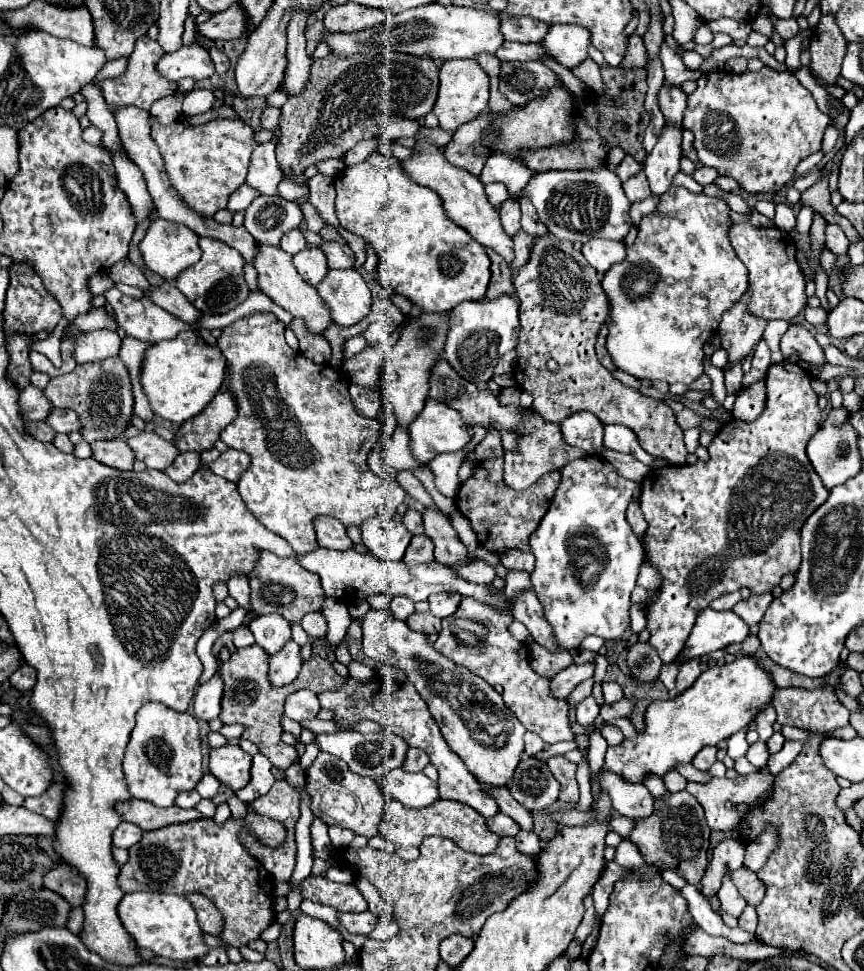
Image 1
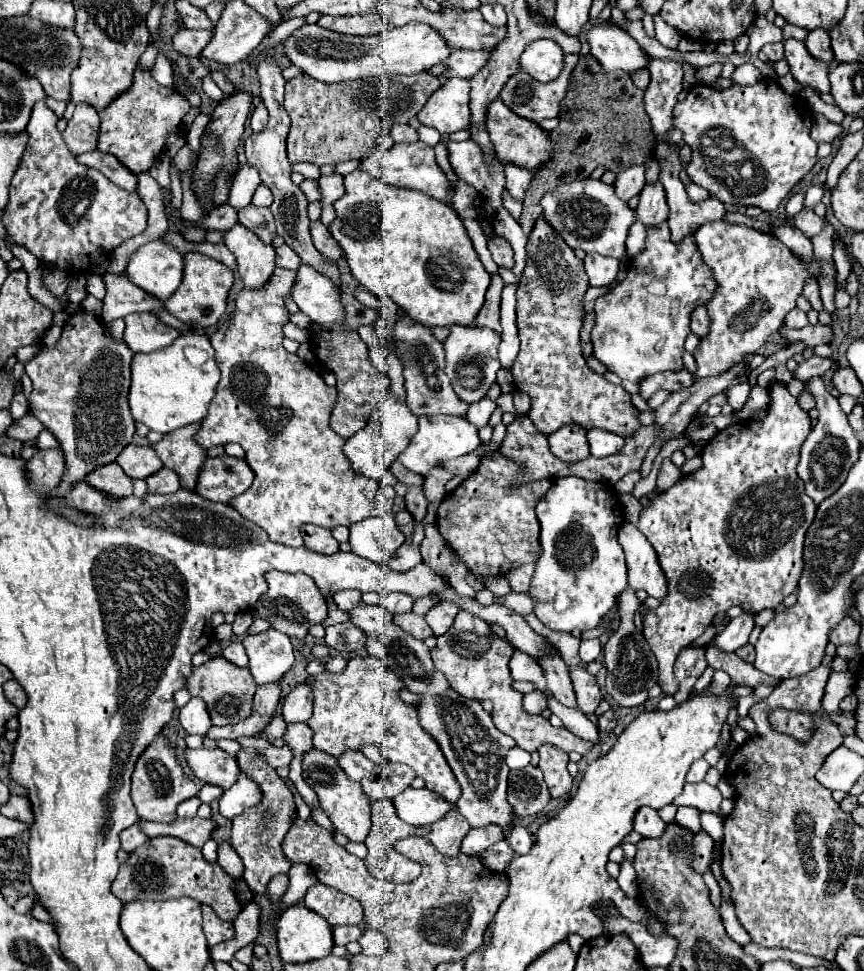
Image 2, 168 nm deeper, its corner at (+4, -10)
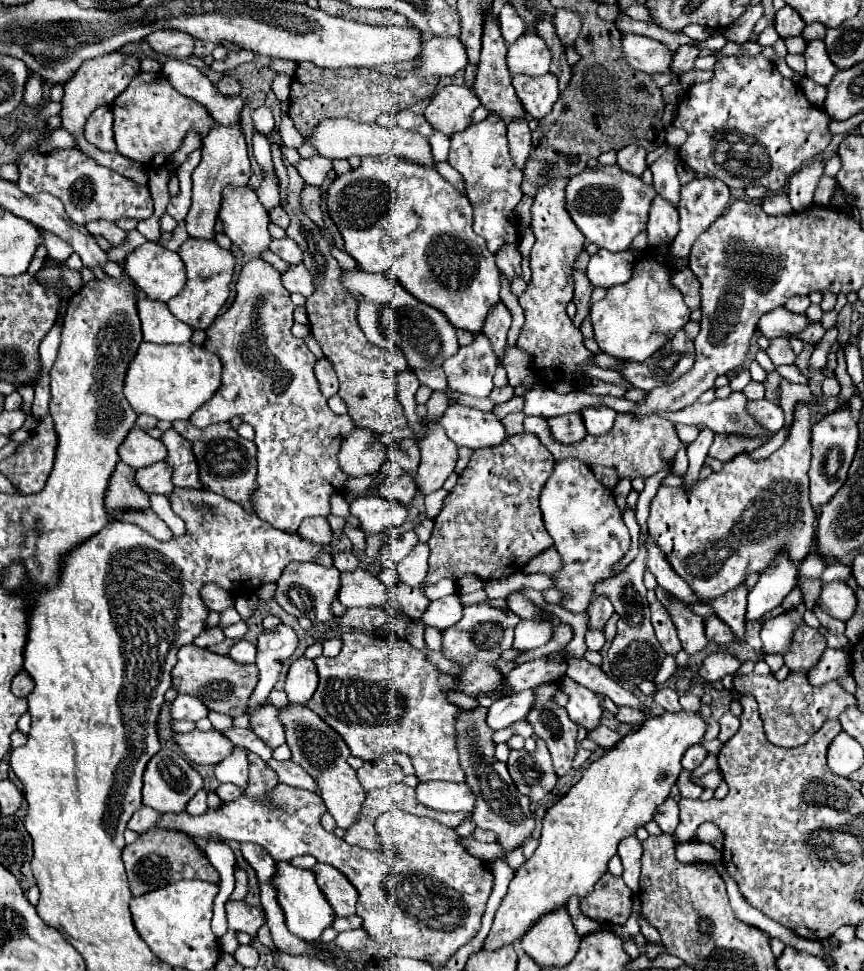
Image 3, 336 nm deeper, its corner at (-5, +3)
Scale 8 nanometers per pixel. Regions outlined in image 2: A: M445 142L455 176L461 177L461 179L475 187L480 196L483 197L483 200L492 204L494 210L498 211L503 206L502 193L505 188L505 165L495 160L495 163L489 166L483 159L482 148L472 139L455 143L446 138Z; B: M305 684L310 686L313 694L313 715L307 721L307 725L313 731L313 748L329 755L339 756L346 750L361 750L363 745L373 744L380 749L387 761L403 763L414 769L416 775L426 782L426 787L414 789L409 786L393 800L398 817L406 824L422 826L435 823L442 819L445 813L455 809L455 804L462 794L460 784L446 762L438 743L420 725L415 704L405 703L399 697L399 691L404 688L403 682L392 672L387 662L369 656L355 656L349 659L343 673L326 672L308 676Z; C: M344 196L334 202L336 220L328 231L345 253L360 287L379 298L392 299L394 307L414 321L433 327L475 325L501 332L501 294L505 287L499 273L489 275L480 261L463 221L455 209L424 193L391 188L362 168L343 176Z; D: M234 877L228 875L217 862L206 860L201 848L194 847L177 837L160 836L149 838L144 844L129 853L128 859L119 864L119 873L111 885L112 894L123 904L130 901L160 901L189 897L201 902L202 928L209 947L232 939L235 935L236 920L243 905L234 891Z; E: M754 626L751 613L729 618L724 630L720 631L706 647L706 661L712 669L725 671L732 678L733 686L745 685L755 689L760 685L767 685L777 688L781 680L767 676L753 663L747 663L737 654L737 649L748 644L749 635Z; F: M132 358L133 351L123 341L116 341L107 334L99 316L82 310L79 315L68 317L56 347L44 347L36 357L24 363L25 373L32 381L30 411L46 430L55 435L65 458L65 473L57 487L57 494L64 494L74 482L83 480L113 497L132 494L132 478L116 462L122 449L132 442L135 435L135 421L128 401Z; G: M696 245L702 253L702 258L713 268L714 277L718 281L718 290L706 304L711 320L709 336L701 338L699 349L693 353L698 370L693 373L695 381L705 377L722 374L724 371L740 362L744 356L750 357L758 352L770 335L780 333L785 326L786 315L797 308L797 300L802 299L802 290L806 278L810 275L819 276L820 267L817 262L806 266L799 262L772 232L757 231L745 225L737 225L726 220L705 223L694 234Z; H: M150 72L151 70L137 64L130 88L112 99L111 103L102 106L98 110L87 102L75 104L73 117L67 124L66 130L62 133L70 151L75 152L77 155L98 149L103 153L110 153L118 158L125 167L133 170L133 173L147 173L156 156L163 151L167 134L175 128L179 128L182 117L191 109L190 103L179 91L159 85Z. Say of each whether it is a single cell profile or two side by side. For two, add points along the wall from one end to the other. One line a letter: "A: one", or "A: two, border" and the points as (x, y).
A: one
B: two, border (426, 787), (440, 796), (454, 804)
C: two, border (491, 275), (483, 304), (477, 312), (474, 324)
D: two, border (201, 904), (208, 905), (219, 918), (234, 923)
E: two, border (708, 647), (720, 648), (726, 652), (736, 652)
F: two, border (115, 462), (107, 462), (96, 466), (84, 476), (85, 479)
G: one
H: two, border (97, 110), (99, 118), (96, 140), (97, 148)

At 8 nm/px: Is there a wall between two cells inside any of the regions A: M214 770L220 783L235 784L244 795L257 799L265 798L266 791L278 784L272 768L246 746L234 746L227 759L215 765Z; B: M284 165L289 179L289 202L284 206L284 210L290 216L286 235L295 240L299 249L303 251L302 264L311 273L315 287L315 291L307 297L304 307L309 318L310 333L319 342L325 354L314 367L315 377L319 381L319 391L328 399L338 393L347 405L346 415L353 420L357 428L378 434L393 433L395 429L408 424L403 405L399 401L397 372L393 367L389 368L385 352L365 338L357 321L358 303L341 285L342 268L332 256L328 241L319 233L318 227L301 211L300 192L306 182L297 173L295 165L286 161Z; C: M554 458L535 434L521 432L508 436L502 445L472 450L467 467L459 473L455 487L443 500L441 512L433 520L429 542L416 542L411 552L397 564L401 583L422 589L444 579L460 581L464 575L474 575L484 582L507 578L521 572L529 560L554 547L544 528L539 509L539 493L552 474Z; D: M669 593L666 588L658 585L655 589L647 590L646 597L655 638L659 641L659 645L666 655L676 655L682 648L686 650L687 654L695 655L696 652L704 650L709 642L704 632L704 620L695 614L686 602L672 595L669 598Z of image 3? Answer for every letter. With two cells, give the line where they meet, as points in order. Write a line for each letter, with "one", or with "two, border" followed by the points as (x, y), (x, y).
A: two, border (250, 751), (246, 755), (248, 779), (244, 793)
B: two, border (324, 358), (330, 363), (336, 373), (338, 392)
C: two, border (428, 543), (427, 568), (420, 583), (421, 586)
D: two, border (654, 589), (657, 600), (667, 612), (674, 625), (682, 647)

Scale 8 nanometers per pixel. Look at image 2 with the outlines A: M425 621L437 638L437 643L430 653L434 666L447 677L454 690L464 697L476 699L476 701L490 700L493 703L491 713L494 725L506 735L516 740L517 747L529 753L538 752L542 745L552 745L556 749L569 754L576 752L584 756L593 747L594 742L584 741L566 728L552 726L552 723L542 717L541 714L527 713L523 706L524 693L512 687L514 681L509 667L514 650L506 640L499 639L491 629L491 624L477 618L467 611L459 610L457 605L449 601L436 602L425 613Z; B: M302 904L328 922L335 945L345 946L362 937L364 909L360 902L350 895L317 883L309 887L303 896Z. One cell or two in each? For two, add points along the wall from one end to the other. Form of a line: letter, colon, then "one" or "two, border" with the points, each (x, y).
A: two, border (459, 610), (455, 614), (449, 628), (437, 638)
B: two, border (360, 926), (357, 924), (337, 924), (331, 927)

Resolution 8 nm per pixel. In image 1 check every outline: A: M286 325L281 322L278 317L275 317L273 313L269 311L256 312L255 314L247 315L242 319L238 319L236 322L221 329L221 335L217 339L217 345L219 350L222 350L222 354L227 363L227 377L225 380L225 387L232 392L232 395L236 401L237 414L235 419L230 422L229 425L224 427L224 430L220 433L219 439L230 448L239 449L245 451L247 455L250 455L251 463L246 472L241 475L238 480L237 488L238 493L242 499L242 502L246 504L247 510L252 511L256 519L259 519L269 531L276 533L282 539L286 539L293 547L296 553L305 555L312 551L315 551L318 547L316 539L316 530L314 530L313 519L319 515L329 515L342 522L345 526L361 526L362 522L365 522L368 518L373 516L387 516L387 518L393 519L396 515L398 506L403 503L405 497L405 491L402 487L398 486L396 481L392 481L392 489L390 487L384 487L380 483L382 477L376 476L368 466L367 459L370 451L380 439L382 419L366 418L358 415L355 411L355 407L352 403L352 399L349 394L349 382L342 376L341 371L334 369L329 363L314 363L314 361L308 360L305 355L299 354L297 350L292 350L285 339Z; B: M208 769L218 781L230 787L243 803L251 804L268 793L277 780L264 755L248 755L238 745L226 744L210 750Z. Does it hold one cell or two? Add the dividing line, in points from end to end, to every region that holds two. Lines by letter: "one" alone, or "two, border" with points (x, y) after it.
A: one
B: two, border (252, 756), (249, 780), (234, 791)

